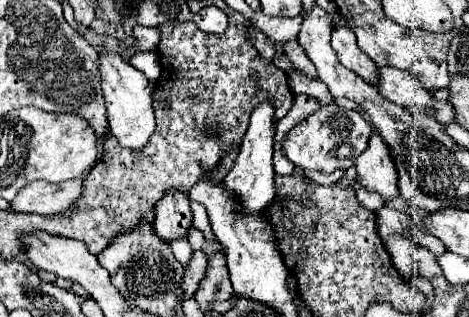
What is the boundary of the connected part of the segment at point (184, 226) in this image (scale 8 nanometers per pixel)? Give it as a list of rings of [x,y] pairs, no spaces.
[[[167,193],[155,209],[155,233],[161,241],[171,243],[183,239],[193,229],[193,215],[189,209],[189,197],[181,193]]]

